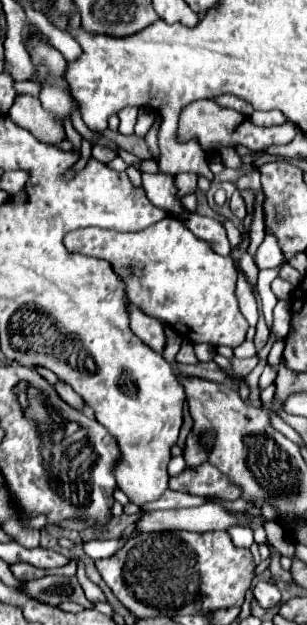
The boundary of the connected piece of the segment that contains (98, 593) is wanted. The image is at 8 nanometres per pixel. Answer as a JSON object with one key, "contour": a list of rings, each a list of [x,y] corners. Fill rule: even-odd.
{"contour":[[[82,562],[78,563],[76,577],[80,586],[82,587],[86,598],[91,602],[105,602],[107,603],[106,597],[102,590],[92,583],[87,576]]]}

